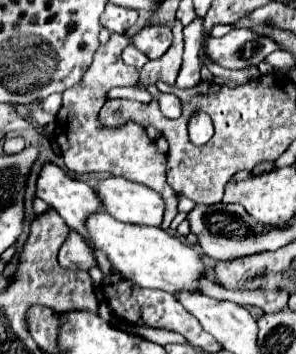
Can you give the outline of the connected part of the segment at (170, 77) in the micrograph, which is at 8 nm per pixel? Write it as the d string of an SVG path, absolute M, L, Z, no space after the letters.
M179 19L173 23L173 43L163 53L163 57L147 61L139 71L137 87L147 89L147 85L155 85L157 81L163 81L167 85L173 85L181 67L181 55L183 55L183 25Z

